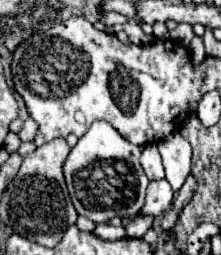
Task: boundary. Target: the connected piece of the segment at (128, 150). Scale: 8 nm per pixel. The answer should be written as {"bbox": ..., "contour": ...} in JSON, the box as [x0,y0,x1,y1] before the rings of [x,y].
{"bbox":[64,120,148,224],"contour":[[[106,120],[94,122],[64,162],[64,176],[76,212],[90,218],[94,224],[110,222],[114,216],[136,216],[144,206],[148,186],[148,178],[138,158],[140,148],[130,144],[114,126]]]}

